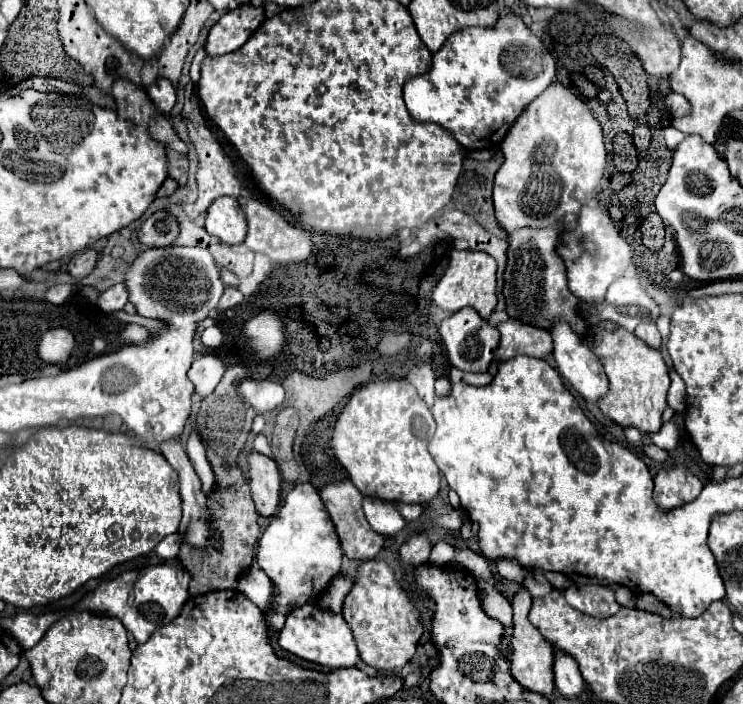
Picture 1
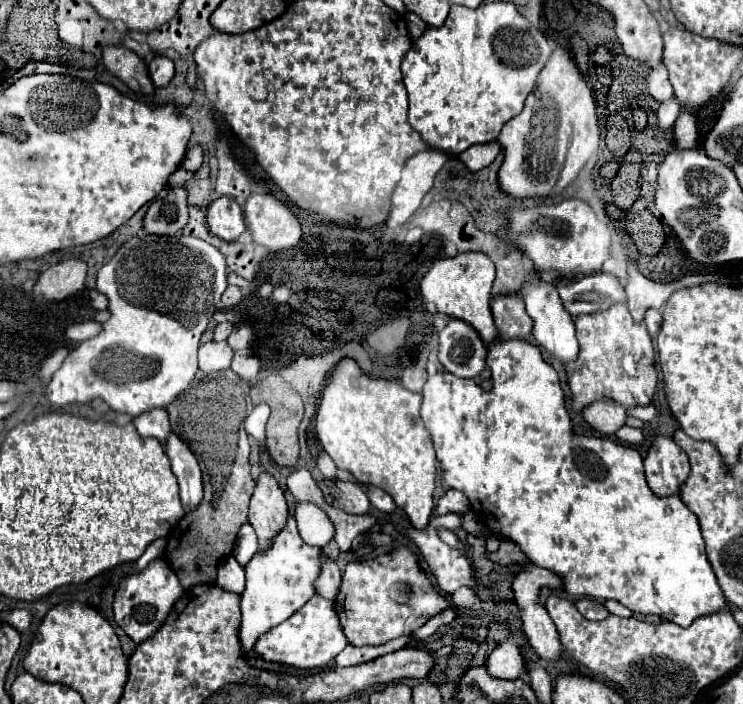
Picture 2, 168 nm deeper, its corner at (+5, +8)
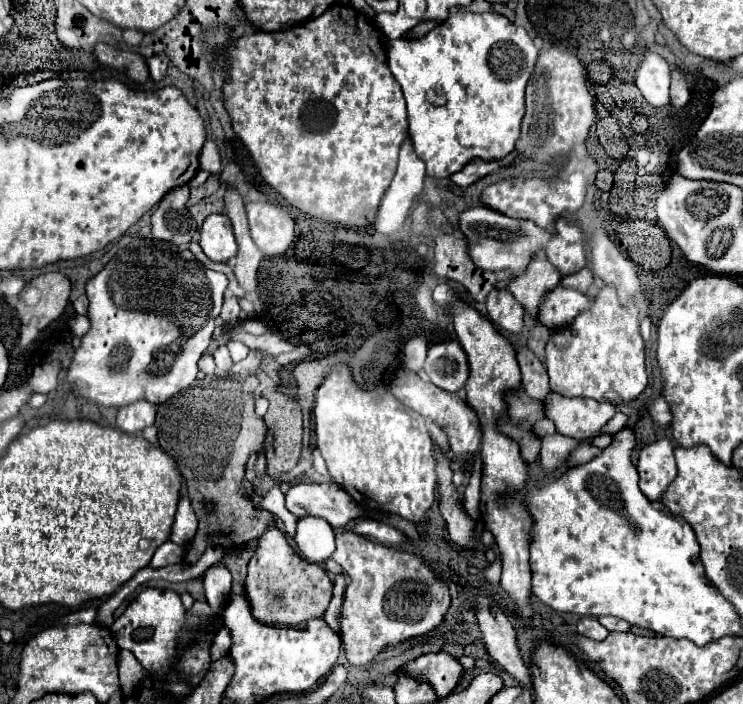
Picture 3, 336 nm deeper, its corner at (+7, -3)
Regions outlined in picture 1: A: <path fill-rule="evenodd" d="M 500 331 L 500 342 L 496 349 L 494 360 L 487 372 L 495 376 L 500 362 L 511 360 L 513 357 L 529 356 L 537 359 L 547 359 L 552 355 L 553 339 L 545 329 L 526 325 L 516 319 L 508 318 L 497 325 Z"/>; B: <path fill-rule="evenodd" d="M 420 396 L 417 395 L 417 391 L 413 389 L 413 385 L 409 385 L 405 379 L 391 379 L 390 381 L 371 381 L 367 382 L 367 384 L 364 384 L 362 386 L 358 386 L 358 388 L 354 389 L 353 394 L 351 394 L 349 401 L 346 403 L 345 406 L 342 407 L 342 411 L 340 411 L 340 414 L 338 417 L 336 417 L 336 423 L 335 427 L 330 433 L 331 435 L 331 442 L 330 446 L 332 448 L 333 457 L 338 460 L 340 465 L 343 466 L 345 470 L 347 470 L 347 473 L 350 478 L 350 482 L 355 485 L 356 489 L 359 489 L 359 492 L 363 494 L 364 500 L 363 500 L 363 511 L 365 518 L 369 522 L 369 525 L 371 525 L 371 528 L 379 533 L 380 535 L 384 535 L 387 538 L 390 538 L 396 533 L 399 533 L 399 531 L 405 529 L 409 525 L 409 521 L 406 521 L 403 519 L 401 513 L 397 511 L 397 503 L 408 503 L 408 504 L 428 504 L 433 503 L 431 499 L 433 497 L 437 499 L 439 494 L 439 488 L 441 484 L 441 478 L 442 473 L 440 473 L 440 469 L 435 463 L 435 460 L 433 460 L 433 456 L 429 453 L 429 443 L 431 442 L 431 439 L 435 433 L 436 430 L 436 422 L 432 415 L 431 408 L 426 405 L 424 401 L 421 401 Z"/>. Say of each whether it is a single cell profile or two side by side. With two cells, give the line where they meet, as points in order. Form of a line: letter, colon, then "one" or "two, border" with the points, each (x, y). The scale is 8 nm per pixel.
A: one
B: two, border (364, 498), (370, 496), (395, 504)

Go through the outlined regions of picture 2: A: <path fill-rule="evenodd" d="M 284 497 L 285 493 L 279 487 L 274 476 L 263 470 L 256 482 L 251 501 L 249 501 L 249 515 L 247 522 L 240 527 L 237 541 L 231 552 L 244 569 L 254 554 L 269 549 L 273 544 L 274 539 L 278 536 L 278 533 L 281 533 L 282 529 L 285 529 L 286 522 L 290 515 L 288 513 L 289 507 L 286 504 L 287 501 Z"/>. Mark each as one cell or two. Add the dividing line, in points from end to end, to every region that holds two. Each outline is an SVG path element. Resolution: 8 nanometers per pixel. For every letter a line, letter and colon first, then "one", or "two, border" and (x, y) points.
A: two, border (247, 521), (257, 536), (256, 549), (258, 551)

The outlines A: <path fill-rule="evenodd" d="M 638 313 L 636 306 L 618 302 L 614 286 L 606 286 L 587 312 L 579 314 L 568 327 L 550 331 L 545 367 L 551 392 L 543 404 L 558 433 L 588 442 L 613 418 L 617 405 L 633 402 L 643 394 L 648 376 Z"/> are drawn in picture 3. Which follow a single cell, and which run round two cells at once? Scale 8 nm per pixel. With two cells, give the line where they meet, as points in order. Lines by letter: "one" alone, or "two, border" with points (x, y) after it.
A: two, border (551, 391), (569, 397), (592, 397), (596, 400), (607, 401), (616, 405)

